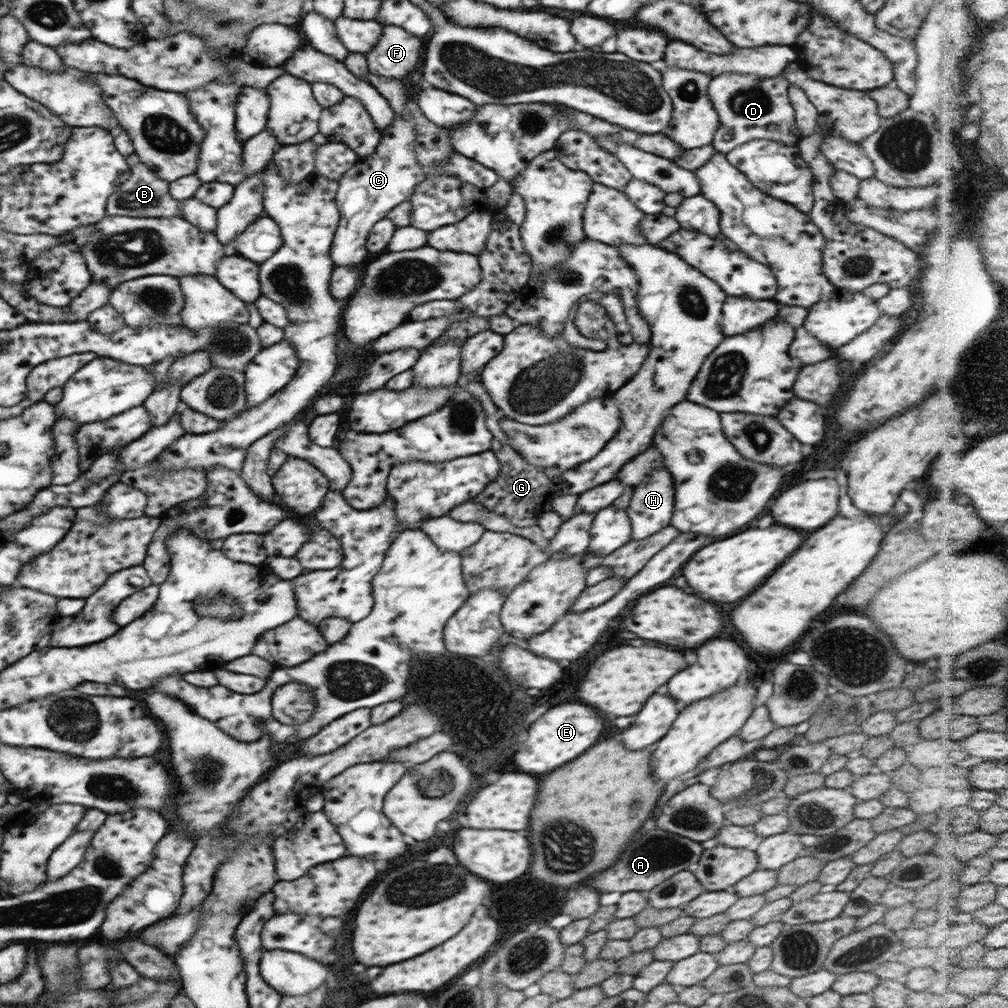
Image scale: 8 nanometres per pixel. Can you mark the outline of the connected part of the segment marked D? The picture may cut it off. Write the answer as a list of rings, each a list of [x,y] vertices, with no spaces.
[[[781,72],[778,76],[767,76],[760,78],[754,74],[724,73],[712,77],[708,83],[707,95],[712,102],[714,110],[718,113],[720,124],[715,132],[711,145],[721,153],[726,154],[752,138],[773,140],[788,146],[798,145],[802,134],[795,123],[795,110],[788,96],[789,82],[785,74]]]

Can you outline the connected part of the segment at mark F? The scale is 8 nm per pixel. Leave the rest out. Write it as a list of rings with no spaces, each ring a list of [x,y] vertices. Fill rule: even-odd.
[[[382,25],[382,30],[382,36],[380,36],[376,46],[366,54],[368,70],[376,76],[395,78],[401,81],[423,59],[423,56],[420,54],[420,49],[424,48],[422,46],[422,37],[414,36],[404,31],[402,27],[394,25]]]

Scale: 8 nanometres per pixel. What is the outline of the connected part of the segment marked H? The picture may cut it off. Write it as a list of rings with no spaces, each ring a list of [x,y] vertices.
[[[656,467],[648,472],[648,478],[636,485],[636,488],[632,490],[632,502],[625,508],[631,522],[630,541],[651,537],[670,525],[674,512],[674,498],[674,481],[671,472],[664,467]]]

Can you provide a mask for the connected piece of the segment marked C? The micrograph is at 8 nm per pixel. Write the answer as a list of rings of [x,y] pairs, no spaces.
[[[396,114],[388,132],[382,133],[382,140],[374,155],[360,159],[339,180],[336,202],[341,217],[330,247],[335,267],[353,266],[354,263],[364,265],[369,253],[365,247],[368,230],[375,222],[384,219],[390,210],[408,201],[416,185],[426,178],[414,155],[414,125],[411,114]]]

